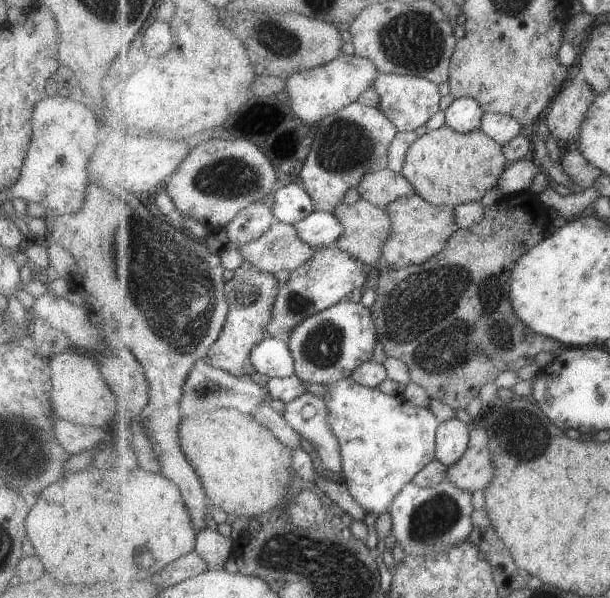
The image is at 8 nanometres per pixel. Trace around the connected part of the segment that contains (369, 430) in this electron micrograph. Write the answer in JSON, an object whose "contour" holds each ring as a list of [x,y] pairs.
{"contour":[[[352,377],[329,384],[323,398],[328,406],[328,424],[341,444],[343,480],[347,483],[349,494],[366,512],[377,516],[382,512],[390,512],[398,492],[413,482],[414,476],[437,458],[438,418],[429,407],[416,406],[404,395],[388,396],[379,388],[356,384]]]}

